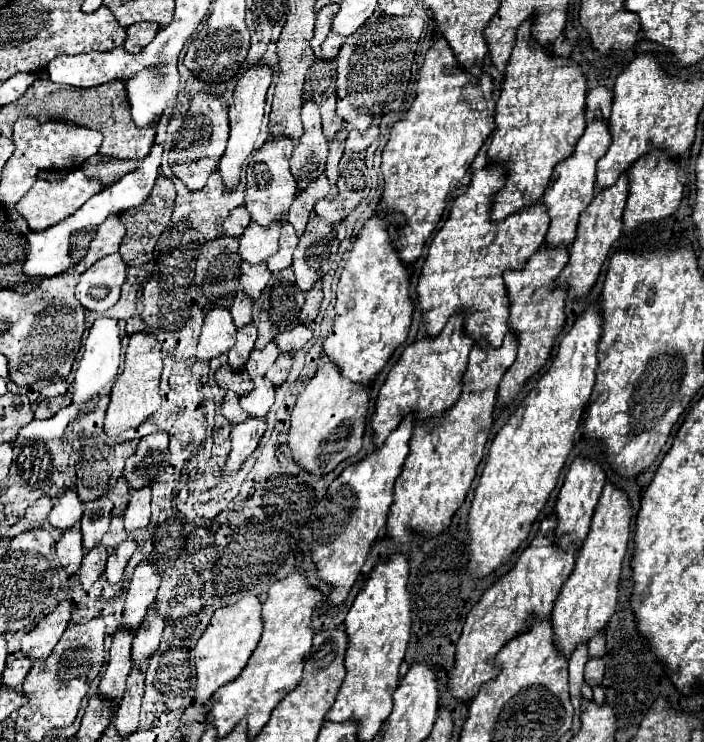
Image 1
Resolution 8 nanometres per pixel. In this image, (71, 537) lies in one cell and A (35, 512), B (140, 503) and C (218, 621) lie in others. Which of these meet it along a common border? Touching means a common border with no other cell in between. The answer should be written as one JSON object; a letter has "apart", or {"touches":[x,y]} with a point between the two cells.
{"A":"apart","B":"apart","C":"apart"}

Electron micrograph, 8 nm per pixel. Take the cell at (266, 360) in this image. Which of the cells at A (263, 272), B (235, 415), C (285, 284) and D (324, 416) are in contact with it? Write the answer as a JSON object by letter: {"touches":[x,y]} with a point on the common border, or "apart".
{"A":"apart","B":"apart","C":{"touches":[264,346]},"D":"apart"}

